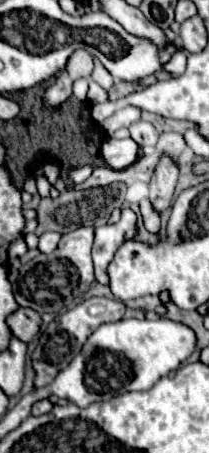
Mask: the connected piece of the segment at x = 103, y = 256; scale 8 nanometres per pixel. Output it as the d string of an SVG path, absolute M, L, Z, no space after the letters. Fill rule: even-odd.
M123 210L121 220L113 226L97 226L93 238L93 264L95 276L99 284L107 284L107 264L111 262L115 250L125 242L131 240L135 234L135 214L131 210Z

